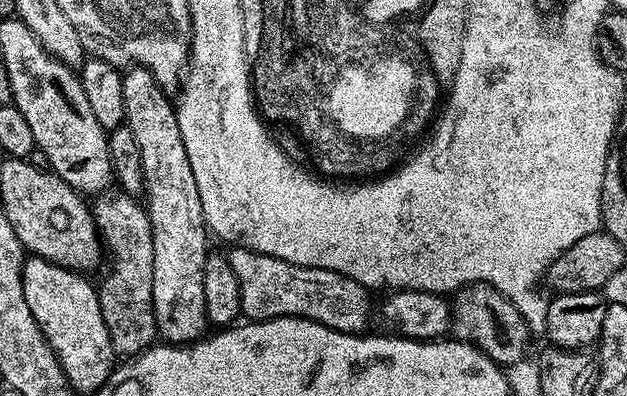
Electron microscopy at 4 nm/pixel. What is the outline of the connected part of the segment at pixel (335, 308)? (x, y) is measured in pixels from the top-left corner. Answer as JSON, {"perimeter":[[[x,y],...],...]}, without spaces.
{"perimeter":[[[232,246],[226,255],[230,270],[234,270],[234,278],[238,278],[241,313],[249,321],[297,316],[339,332],[360,334],[367,329],[364,327],[368,324],[368,311],[372,308],[368,301],[370,292],[358,282],[334,270],[282,262],[282,258],[270,258],[270,254],[258,254],[249,248]]]}

